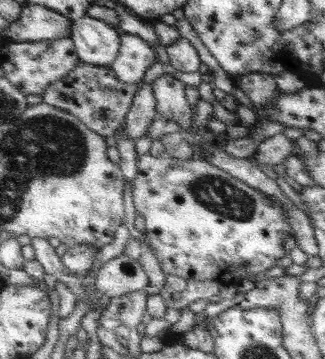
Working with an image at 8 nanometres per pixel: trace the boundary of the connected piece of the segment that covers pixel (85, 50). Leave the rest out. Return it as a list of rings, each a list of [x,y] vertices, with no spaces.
[[[85,16],[73,24],[73,39],[82,62],[112,67],[123,48],[122,31],[116,26]]]

